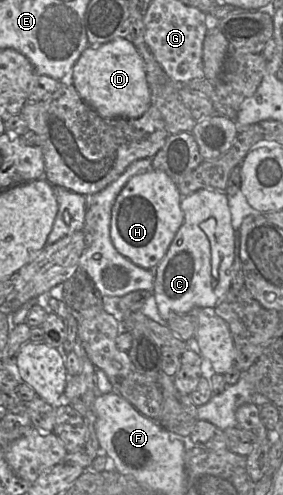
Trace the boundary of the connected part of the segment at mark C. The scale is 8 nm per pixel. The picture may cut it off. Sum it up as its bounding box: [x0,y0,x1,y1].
[154,190,235,322]

